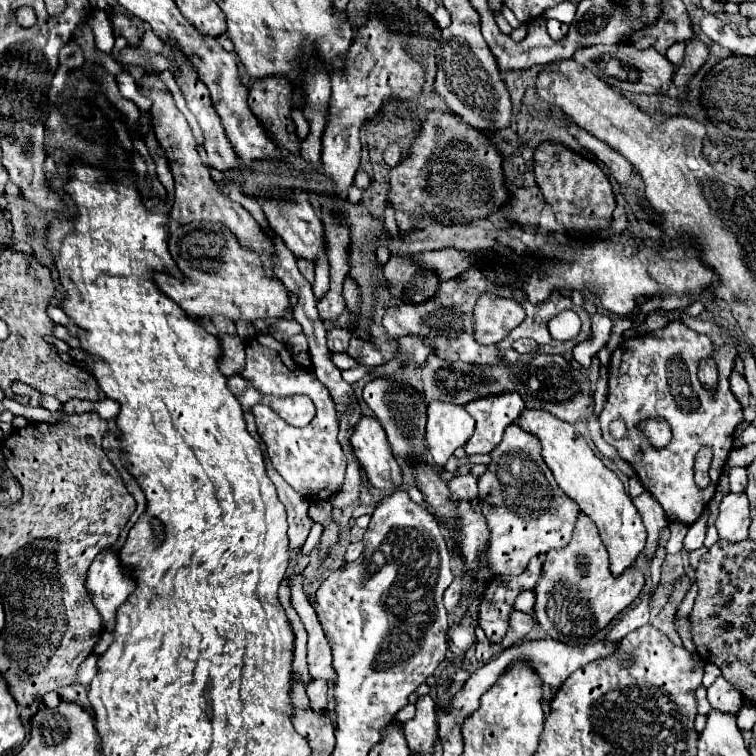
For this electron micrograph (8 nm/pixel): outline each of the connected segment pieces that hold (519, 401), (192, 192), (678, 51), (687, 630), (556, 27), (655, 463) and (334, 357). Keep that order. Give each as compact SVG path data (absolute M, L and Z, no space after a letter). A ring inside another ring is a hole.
M501 394L469 402L465 410L477 424L473 436L463 446L465 454L489 454L501 442L505 428L519 418L523 408L523 398L519 398L519 394Z
M173 100L173 108L153 108L153 112L157 112L157 120L155 120L155 130L157 130L157 140L159 146L163 148L167 162L169 162L169 170L173 174L175 180L175 202L173 202L173 210L171 210L171 218L177 220L179 224L187 224L193 220L211 220L211 222L221 222L225 224L241 242L241 246L255 250L259 254L259 258L265 264L265 272L267 276L273 276L273 244L269 242L267 234L261 230L261 226L255 222L255 218L237 202L229 200L227 196L219 194L217 188L219 184L213 180L211 170L201 162L199 152L197 152L197 142L191 134L191 128L187 124L187 118L181 114L181 110L175 106Z
M687 40L685 42L675 42L669 50L667 50L667 58L669 62L673 62L675 66L679 66L683 62L683 56L685 56L685 46L687 46Z
M675 618L675 628L677 628L677 634L683 640L683 646L693 654L693 658L697 658L697 650L695 650L693 638L691 638L691 622L689 622L689 618Z
M547 20L547 30L549 30L549 36L553 40L561 40L567 34L569 26L563 24L563 22L559 22L559 20Z
M671 320L659 330L627 338L611 354L609 394L599 414L603 438L619 452L623 460L633 466L645 490L659 500L671 522L693 524L701 516L715 492L719 474L733 448L733 432L743 422L741 406L729 388L729 374L735 358L737 350L733 346L715 350L713 342L705 334L693 332L681 320ZM707 356L717 356L717 396L711 396L695 376L699 360ZM617 416L627 424L627 436L623 440L615 440L609 434L609 422ZM653 416L665 418L673 428L673 440L663 450L653 450L643 432L637 430L639 420ZM701 446L713 450L713 462L709 468L711 482L707 488L699 488L693 480L693 462Z
M329 352L329 358L335 364L335 368L339 368L339 370L347 370L347 368L355 366L355 360L351 360L345 352Z

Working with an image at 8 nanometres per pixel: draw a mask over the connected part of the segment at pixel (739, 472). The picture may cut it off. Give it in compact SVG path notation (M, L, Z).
M729 468L729 484L731 484L731 492L743 492L747 484L745 468Z

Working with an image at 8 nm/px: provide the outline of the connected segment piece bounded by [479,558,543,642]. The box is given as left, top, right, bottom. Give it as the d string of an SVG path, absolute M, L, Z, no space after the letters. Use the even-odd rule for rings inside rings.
M531 558L529 566L523 574L513 576L507 580L507 576L495 576L489 582L489 588L485 592L485 600L479 608L479 626L487 634L491 642L501 642L507 628L509 628L509 614L513 610L515 598L523 590L533 590L535 582L541 574L541 560Z

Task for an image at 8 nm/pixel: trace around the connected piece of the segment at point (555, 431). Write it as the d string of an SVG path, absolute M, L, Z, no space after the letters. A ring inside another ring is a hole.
M525 410L519 418L519 426L539 438L543 446L541 456L553 472L559 488L573 502L577 502L579 512L587 514L597 524L599 536L603 538L603 544L609 554L609 570L613 576L621 576L629 566L633 566L637 556L643 552L647 532L637 508L633 506L617 474L605 468L605 464L593 454L585 438L573 428L573 424L567 424L555 418L553 414L547 414L545 410Z

